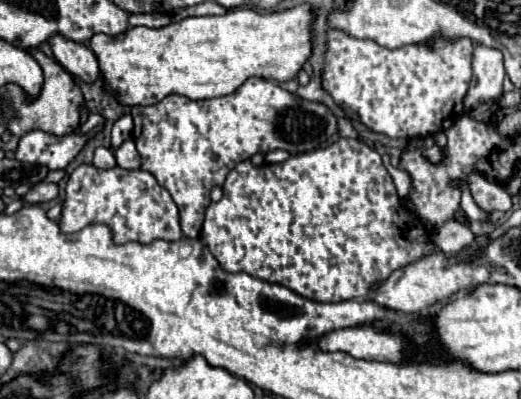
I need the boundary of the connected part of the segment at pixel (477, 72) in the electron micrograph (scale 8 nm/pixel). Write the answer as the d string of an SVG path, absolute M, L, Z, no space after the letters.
M481 43L473 45L473 81L465 95L465 107L479 107L503 95L503 53Z

